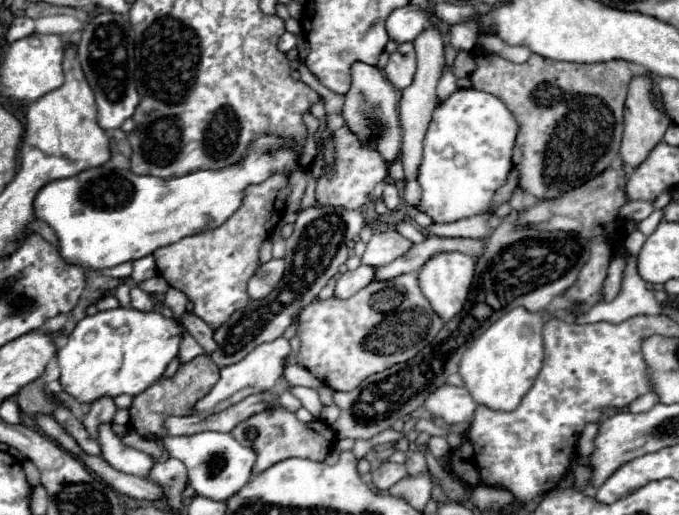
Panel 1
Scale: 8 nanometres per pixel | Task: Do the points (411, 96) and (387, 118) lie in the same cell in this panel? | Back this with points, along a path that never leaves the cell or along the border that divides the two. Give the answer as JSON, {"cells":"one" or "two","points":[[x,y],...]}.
{"cells":"two","points":[[399,92],[400,98],[399,105],[397,106],[397,112],[399,112],[399,122],[401,128],[403,129],[403,139],[401,144],[400,158]]}

